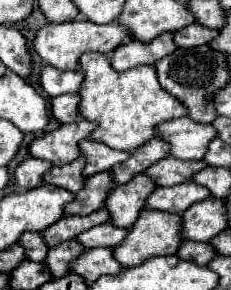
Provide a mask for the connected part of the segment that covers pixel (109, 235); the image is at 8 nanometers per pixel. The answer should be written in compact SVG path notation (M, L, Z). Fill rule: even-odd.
M106 222L106 224L100 224L96 228L90 228L88 232L82 232L78 236L78 240L82 240L82 244L86 248L98 248L98 246L114 248L126 238L128 232L130 232L128 228L118 228L112 222Z

